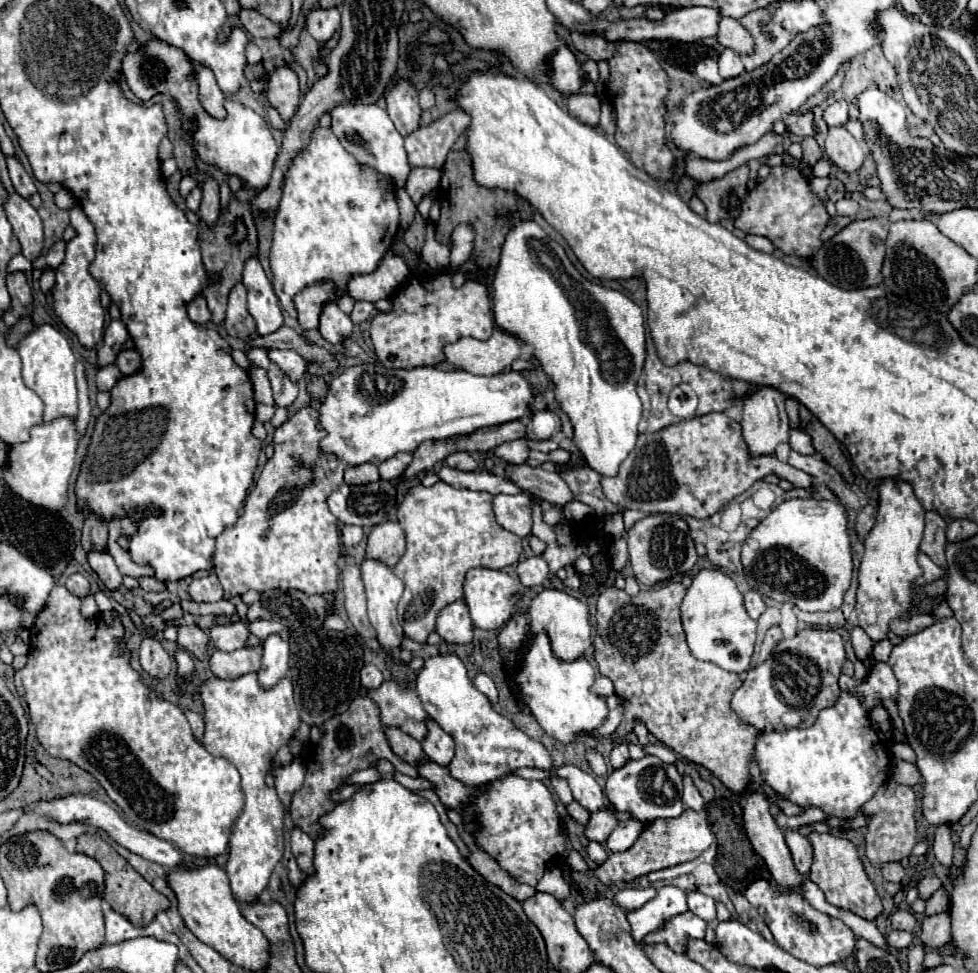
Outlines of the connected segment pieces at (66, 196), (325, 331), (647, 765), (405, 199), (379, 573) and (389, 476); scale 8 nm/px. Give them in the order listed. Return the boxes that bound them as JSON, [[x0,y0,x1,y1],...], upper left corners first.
[[54,189,74,209],[318,303,352,345],[606,755,684,823],[396,189,416,229],[360,557,404,651],[380,453,412,481]]

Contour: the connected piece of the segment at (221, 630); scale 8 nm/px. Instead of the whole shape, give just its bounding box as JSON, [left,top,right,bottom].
[210,623,248,651]

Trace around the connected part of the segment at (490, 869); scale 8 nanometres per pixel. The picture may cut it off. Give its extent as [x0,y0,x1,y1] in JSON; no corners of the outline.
[448,811,536,901]

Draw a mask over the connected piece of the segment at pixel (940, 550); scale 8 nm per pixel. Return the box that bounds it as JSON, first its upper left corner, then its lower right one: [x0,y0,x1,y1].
[920,511,946,569]

